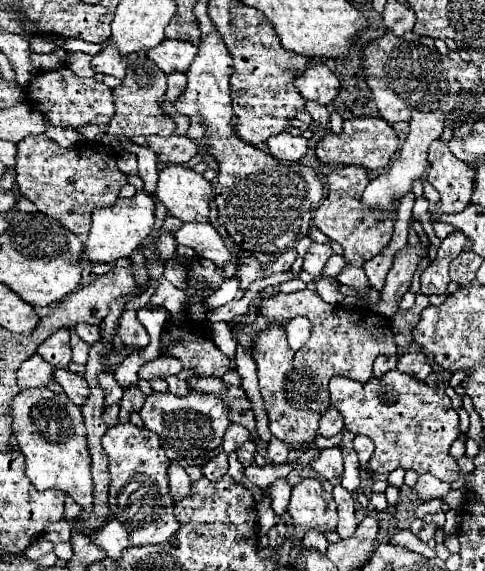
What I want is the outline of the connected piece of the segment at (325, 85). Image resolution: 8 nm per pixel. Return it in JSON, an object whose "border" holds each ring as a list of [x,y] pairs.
{"border":[[[312,62],[302,76],[294,80],[304,100],[314,100],[322,106],[328,106],[338,96],[338,78],[324,62]]]}

